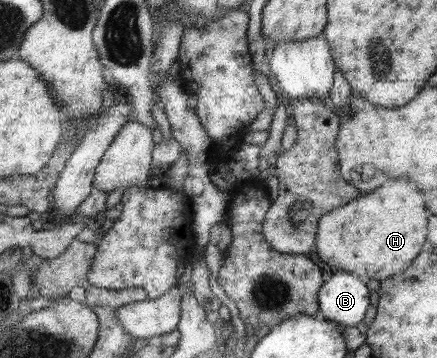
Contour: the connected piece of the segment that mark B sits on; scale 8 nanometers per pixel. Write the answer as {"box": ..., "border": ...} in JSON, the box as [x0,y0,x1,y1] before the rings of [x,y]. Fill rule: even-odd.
{"box":[318,272,368,327],"border":[[[333,272],[319,289],[318,302],[322,318],[340,327],[356,327],[368,308],[368,289],[354,274]]]}

